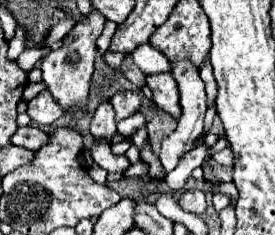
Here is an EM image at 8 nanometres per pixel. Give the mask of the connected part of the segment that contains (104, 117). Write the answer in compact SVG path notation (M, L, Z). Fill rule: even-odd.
M108 100L100 102L100 106L92 118L92 124L90 124L90 134L96 140L104 140L104 142L112 144L112 136L116 134L116 120L114 120L114 108Z

